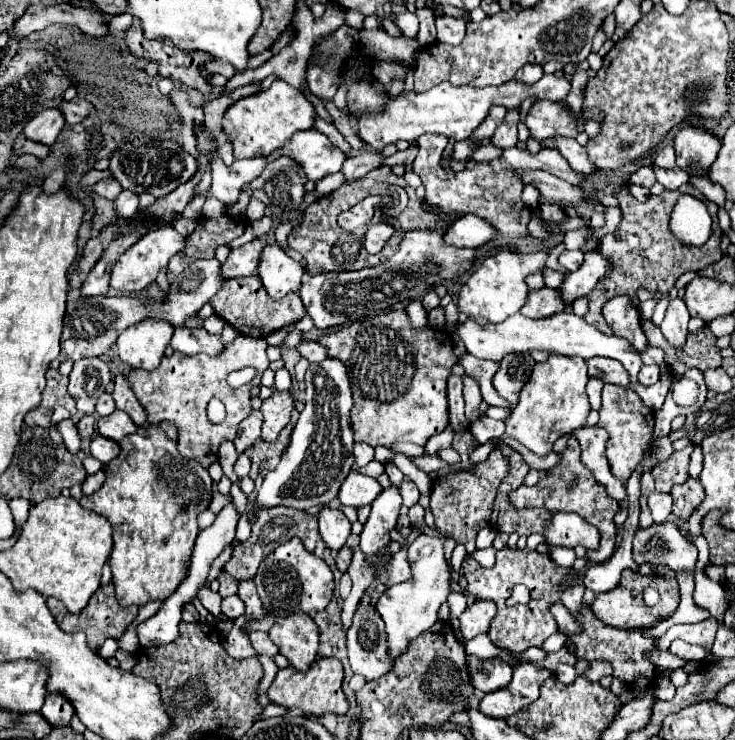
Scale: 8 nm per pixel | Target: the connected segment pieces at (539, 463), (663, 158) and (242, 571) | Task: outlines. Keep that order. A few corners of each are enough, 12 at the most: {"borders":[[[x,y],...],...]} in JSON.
{"borders":[[[526,447],[518,451],[530,469],[552,469],[560,453],[536,455]],[[666,145],[656,153],[658,167],[676,167],[674,147]],[[290,507],[260,509],[252,535],[224,571],[252,579],[278,545],[300,537],[314,551],[318,519]]]}

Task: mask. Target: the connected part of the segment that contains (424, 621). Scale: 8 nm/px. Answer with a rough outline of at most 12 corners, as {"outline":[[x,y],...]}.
{"outline":[[442,539],[408,547],[412,577],[376,611],[392,659],[438,621],[452,577]]}

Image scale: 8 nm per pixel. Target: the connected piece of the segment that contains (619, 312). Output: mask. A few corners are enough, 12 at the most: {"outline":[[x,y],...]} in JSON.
{"outline":[[626,297],[604,305],[604,319],[614,335],[634,351],[648,347],[638,311]]}

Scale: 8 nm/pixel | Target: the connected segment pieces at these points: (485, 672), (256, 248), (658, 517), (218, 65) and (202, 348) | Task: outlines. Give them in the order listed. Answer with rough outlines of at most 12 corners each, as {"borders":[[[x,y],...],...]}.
{"borders":[[[466,655],[470,683],[490,693],[510,683],[512,667],[500,657]],[[260,239],[232,249],[220,265],[224,279],[254,275]],[[652,493],[648,507],[654,523],[662,523],[672,513],[672,497]],[[220,60],[206,63],[208,74],[222,74],[227,79],[237,73],[230,63]],[[176,327],[172,349],[216,357],[224,351],[220,335],[206,329]]]}

